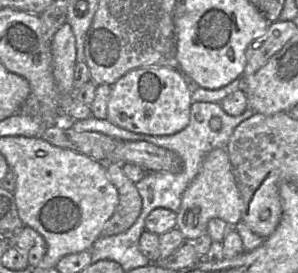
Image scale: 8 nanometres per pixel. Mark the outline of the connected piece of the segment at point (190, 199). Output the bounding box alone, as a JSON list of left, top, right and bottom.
[176,148,243,241]

